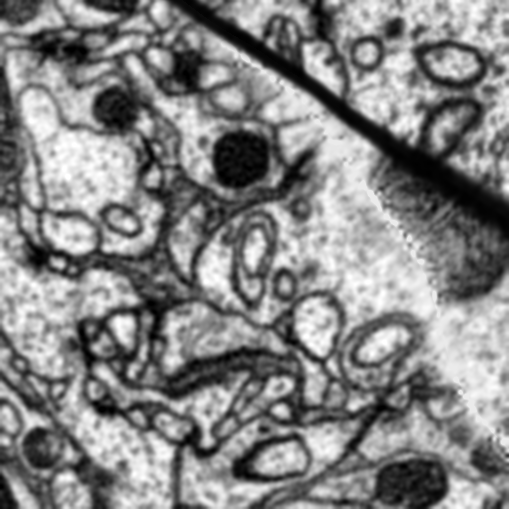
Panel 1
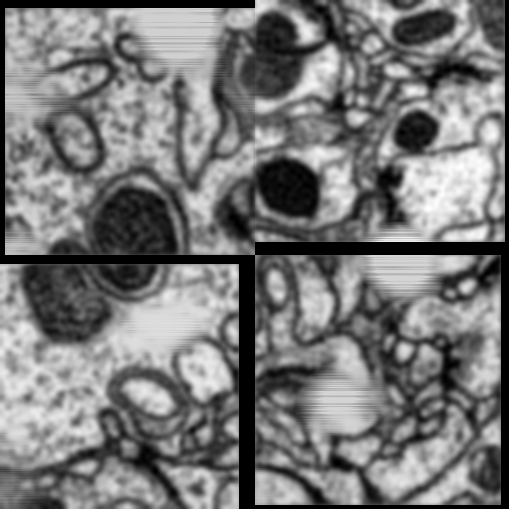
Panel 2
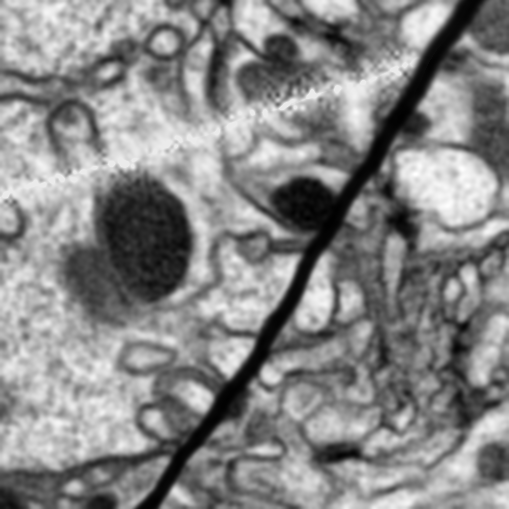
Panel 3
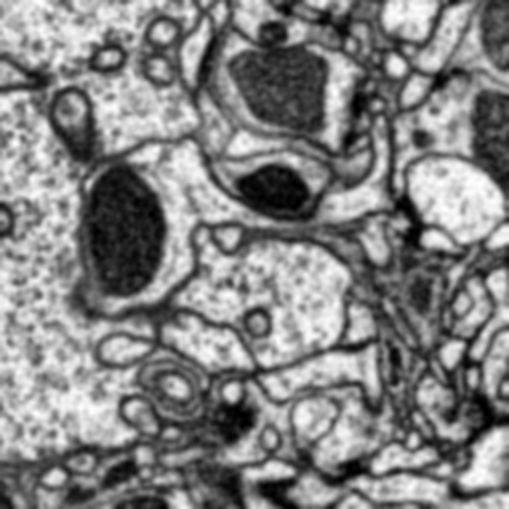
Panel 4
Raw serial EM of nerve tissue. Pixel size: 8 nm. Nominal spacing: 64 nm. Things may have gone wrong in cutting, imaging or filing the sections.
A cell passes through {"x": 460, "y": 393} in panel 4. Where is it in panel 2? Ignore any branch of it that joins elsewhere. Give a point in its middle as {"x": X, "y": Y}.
{"x": 427, "y": 428}

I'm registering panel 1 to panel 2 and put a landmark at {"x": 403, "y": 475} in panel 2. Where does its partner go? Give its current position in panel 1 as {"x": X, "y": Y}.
{"x": 129, "y": 451}

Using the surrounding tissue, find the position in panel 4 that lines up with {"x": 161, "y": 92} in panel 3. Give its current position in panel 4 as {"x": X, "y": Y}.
{"x": 157, "y": 81}

